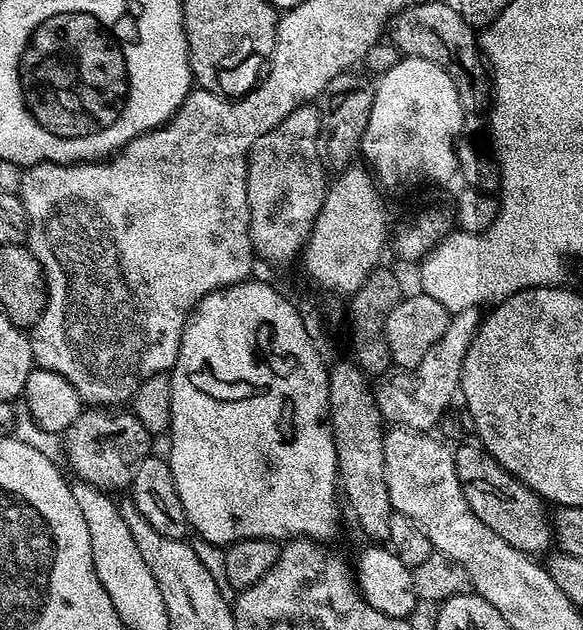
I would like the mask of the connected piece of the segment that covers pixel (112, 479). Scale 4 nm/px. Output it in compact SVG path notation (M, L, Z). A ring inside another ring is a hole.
M103 407L84 408L83 413L73 419L73 423L61 437L65 462L67 461L68 465L66 468L71 468L78 480L86 481L88 485L104 491L126 490L131 486L133 475L137 475L137 467L152 452L153 435L145 431L145 427L141 427L141 419L137 419L130 411L119 412L123 411L108 411Z

